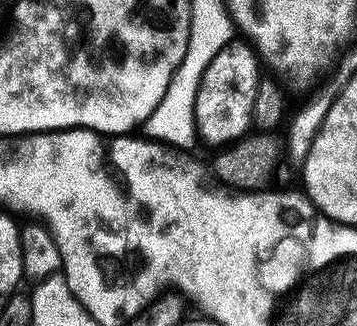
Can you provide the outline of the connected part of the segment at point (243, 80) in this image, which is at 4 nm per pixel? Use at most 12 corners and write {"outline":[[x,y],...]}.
{"outline":[[257,52],[215,53],[199,81],[202,144],[221,149],[253,122]]}

